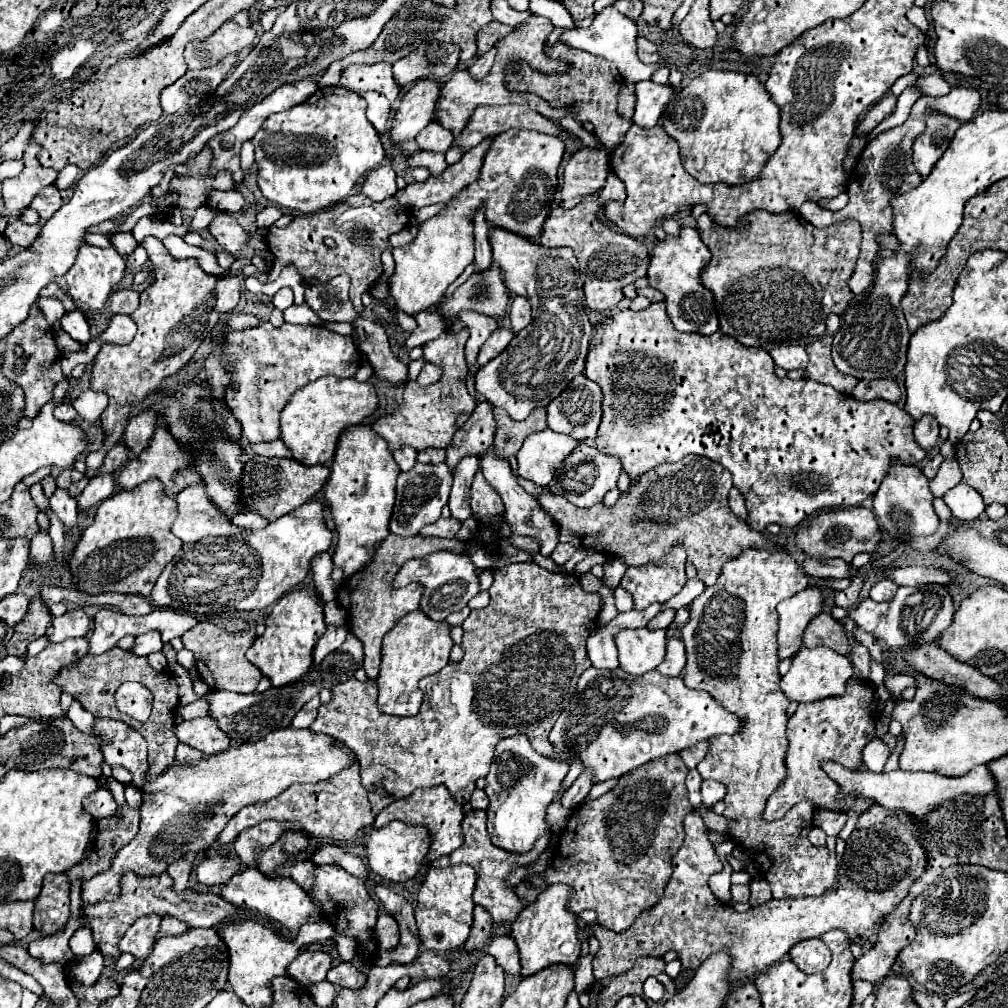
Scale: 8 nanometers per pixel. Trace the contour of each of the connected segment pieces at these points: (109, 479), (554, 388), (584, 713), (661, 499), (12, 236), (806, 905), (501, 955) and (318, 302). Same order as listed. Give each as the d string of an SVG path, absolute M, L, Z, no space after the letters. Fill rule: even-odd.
M106 473L106 475L96 475L94 479L90 479L90 483L84 487L84 491L76 497L78 501L78 513L90 509L92 505L100 503L102 499L108 499L114 491L114 475Z
M494 227L490 229L490 245L494 249L492 263L500 267L508 291L530 301L532 323L522 329L496 359L478 371L476 391L482 393L488 403L506 409L512 419L520 421L536 407L548 407L548 403L584 371L592 325L584 311L582 273L572 249L546 249L530 239Z
M590 667L590 669L586 669L586 673L580 675L580 679L576 683L576 695L572 697L572 701L568 703L564 713L560 713L548 739L552 741L554 749L558 749L556 757L562 755L562 749L566 755L564 763L572 763L574 755L578 755L584 765L582 771L594 773L592 783L602 783L602 781L626 775L632 769L636 769L652 759L666 757L668 753L678 753L682 749L688 749L702 739L716 737L720 733L726 733L726 735L738 733L742 727L744 727L742 717L724 709L708 693L688 689L684 685L682 677L664 677L658 671L644 673L640 677L630 677L620 667L612 669L612 671ZM590 729L594 729L598 733L596 733L596 739L586 743L586 747L584 747L584 733Z
M688 455L678 463L662 463L636 481L620 495L616 505L594 505L578 509L564 497L558 499L558 513L548 517L560 529L560 543L572 543L580 549L606 551L610 557L620 559L626 567L640 567L648 561L660 559L672 547L672 543L684 541L688 561L698 571L698 579L704 585L714 585L720 569L726 561L736 559L744 549L776 549L774 541L750 529L728 507L728 493L732 489L730 473L698 455Z
M16 219L14 223L8 223L4 235L8 237L8 241L10 241L12 245L28 247L28 245L32 245L32 241L36 241L36 237L40 235L40 225L24 225L20 219Z
M872 805L866 809L856 823L856 829L852 831L850 839L846 841L846 851L842 855L840 863L840 875L838 875L838 887L830 889L822 897L802 897L802 899L792 899L784 897L780 901L770 899L768 903L760 907L752 907L746 913L734 911L730 905L718 901L714 893L710 891L710 875L720 873L724 869L720 857L716 855L712 843L708 841L706 825L700 817L700 813L692 811L684 819L684 831L686 839L680 851L672 857L674 873L666 885L664 899L658 901L656 907L644 911L636 923L626 931L626 933L614 933L610 929L600 927L598 923L586 923L584 929L578 929L578 939L588 941L590 935L594 935L600 941L600 949L592 959L592 969L596 979L604 979L610 975L616 975L620 971L628 971L638 957L662 957L666 951L678 951L678 959L682 961L682 971L696 971L712 953L726 951L732 957L732 967L730 967L730 983L752 977L756 973L764 973L770 965L782 961L788 951L792 949L794 943L800 943L804 939L812 937L822 937L826 931L840 929L850 935L850 939L858 945L864 945L870 941L874 935L874 929L878 929L878 923L886 913L890 913L906 895L910 885L924 873L926 865L926 851L924 847L916 841L916 825L912 823L912 817L904 811L886 811L880 805Z
M494 937L486 947L486 955L492 955L506 973L520 975L520 957L512 937Z
M344 275L334 277L330 283L306 287L306 303L322 321L354 323L360 315L354 311L348 297L350 279Z

